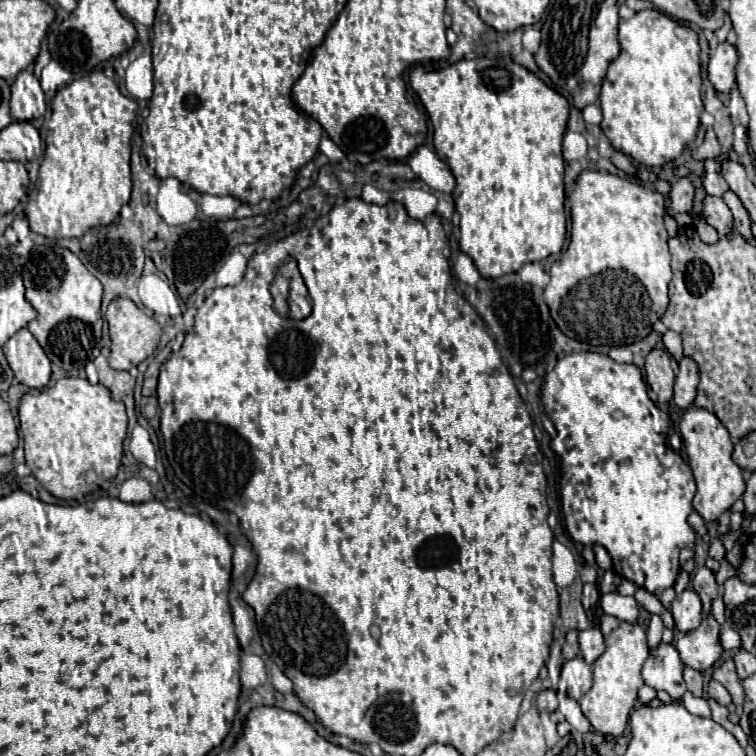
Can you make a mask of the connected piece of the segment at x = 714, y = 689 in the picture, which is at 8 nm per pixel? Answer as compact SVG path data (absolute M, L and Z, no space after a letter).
M715 679L709 681L709 685L707 685L707 695L713 697L717 703L721 703L721 705L725 705L725 707L731 703L729 691L727 691L719 681L715 681Z

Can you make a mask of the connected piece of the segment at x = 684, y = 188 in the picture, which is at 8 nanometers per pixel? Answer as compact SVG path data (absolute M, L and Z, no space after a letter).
M687 177L683 179L677 179L673 183L673 189L669 193L669 199L671 199L671 209L677 211L677 213L691 213L691 207L693 207L693 185Z

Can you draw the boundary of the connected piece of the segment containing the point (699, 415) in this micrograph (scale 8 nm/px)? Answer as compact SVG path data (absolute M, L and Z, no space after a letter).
M691 405L683 411L679 421L679 433L685 445L685 453L689 457L689 467L693 471L697 493L693 497L693 509L705 519L715 521L721 513L729 511L729 507L741 499L745 491L745 477L743 469L733 461L733 443L725 425L717 419L713 411L699 409Z

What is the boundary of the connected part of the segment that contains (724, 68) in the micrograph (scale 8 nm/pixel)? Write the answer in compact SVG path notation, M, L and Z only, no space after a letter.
M723 41L717 45L717 49L711 53L707 77L713 83L713 87L719 93L729 93L735 85L735 65L737 65L737 49Z

